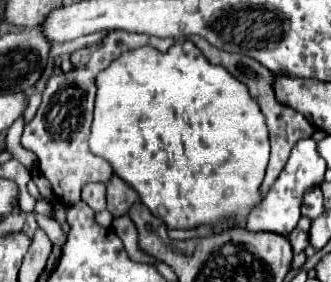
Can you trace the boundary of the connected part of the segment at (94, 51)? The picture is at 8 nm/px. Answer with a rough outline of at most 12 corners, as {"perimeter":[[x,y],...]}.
{"perimeter":[[110,32],[52,74],[22,146],[62,202],[112,166],[88,148],[94,78],[122,52],[174,40]]}

